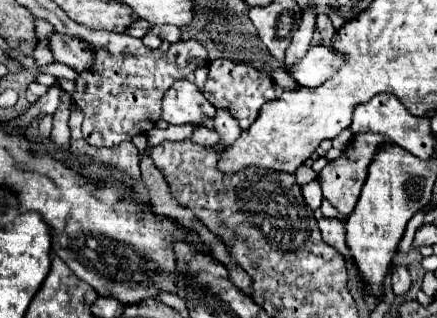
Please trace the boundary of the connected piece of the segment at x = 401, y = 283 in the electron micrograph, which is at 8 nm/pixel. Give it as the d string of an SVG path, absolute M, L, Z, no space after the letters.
M403 265L393 267L391 283L393 283L393 293L395 295L405 295L411 289L411 277L409 277L407 267L403 267Z

